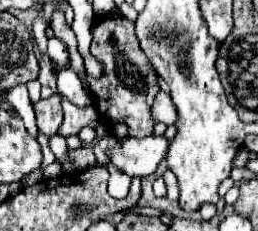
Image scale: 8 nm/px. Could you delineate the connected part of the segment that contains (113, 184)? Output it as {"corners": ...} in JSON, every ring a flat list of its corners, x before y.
{"corners":[[103,164,100,166,106,167,110,173,110,178,108,181,108,193,115,199,122,199,126,197,132,178,118,170,112,164]]}

